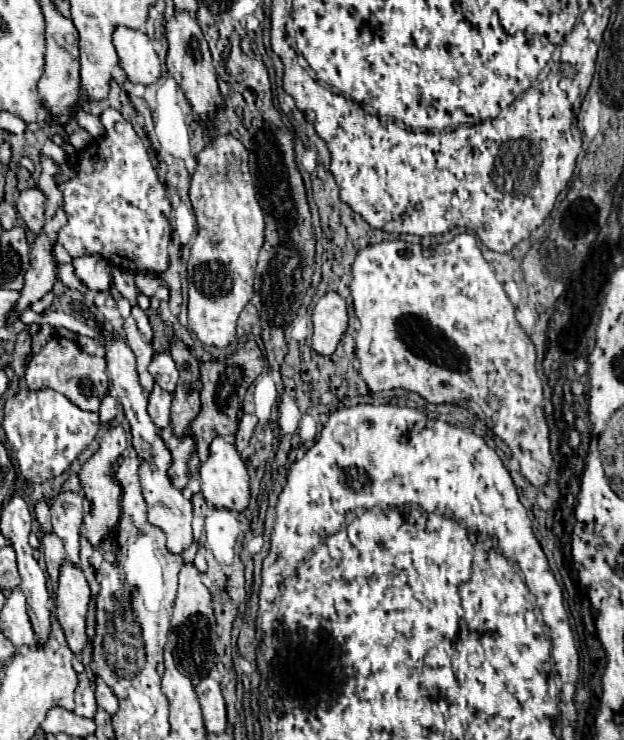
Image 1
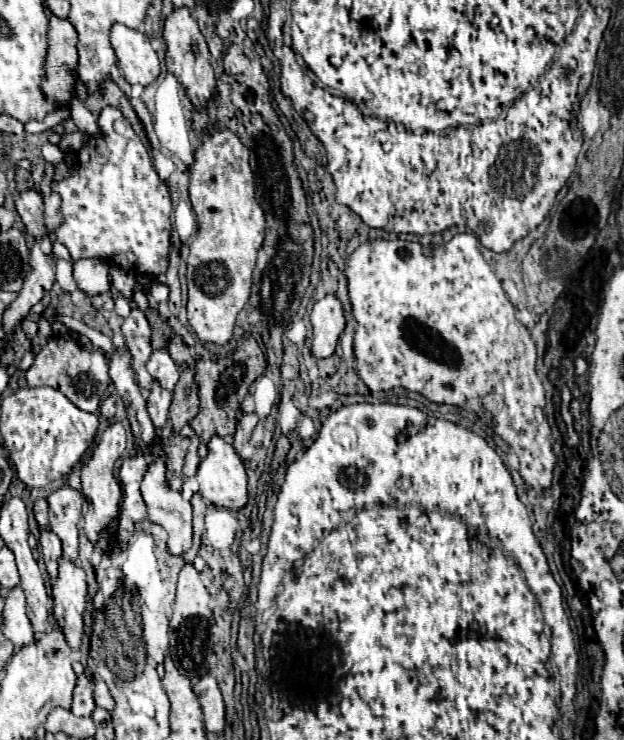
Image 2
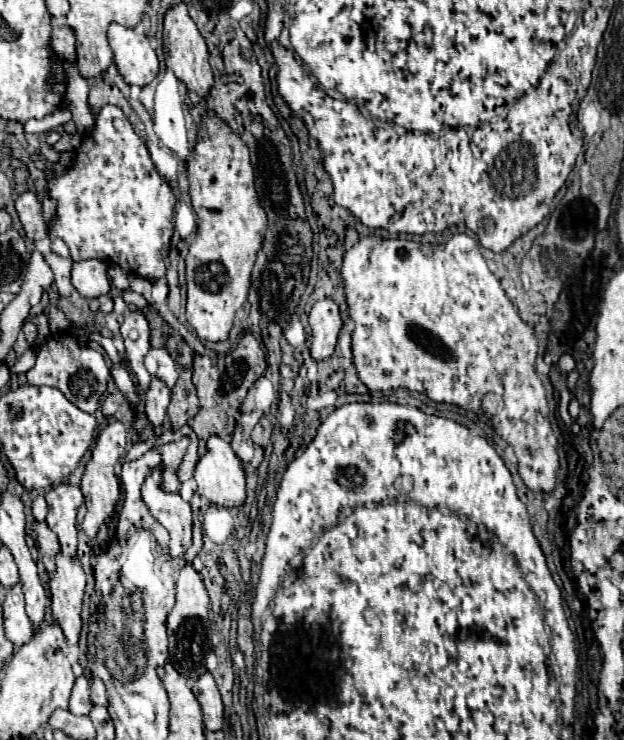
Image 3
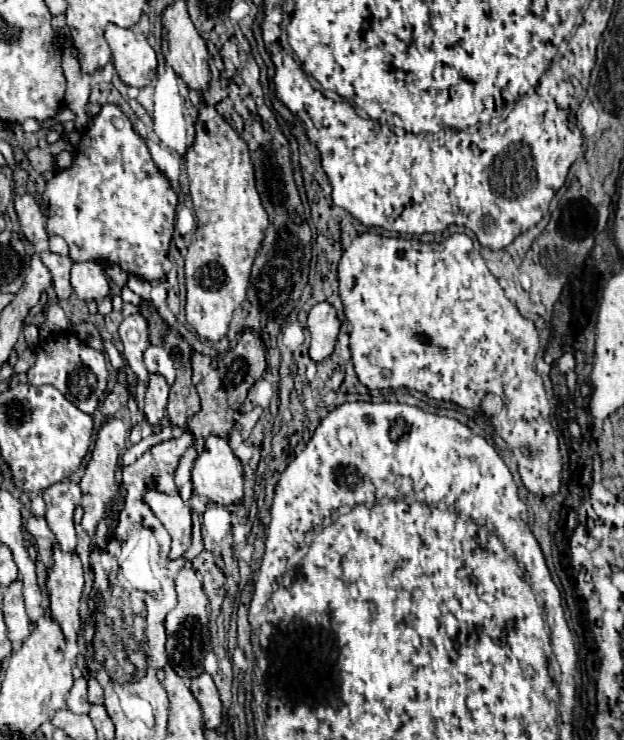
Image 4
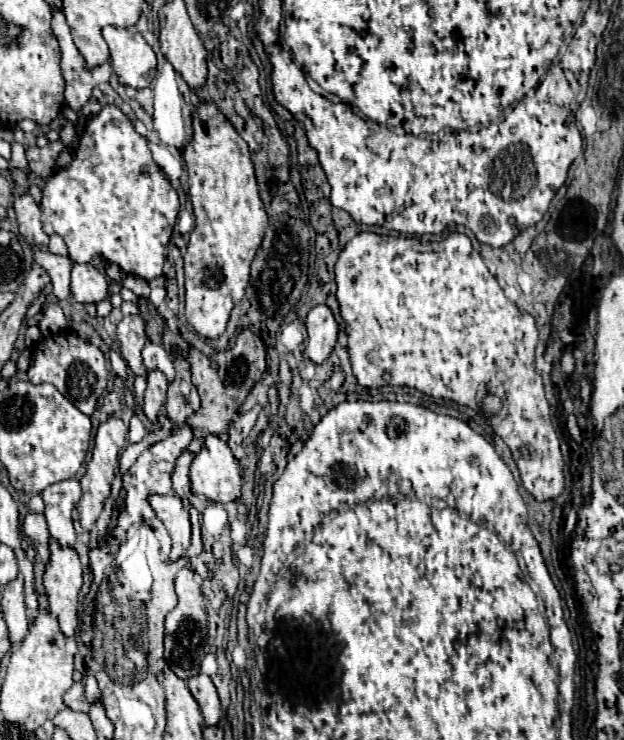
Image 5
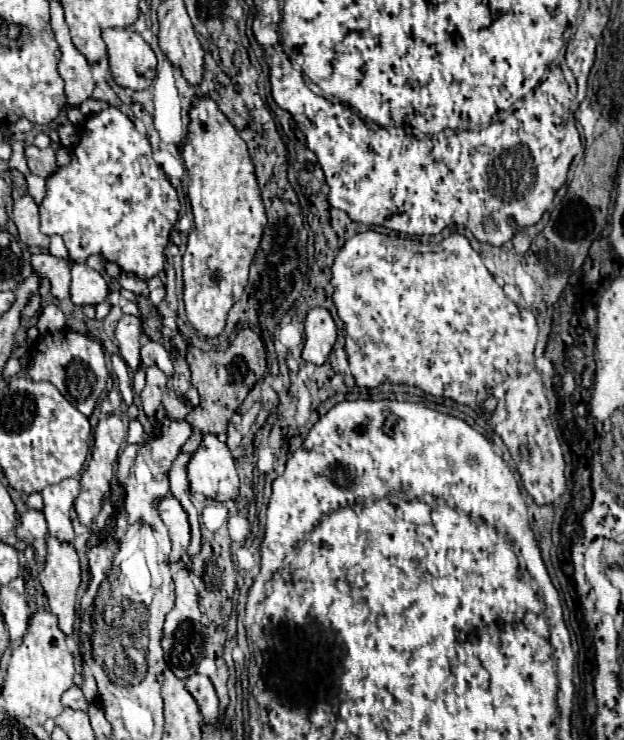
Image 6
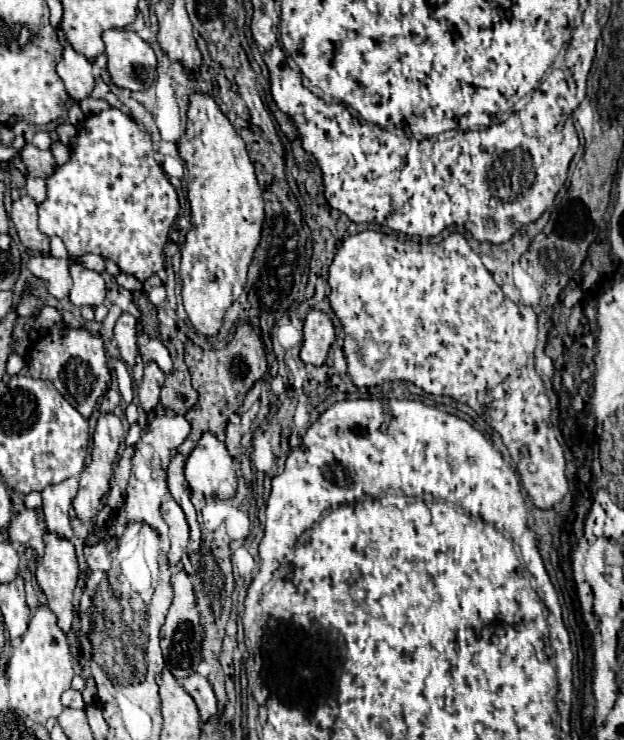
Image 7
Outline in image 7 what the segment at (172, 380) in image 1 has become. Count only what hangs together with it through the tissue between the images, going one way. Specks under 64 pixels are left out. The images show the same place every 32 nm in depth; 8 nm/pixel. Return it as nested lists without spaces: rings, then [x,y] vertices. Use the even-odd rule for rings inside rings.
[[[144,338],[140,342],[140,356],[142,360],[148,364],[148,362],[156,362],[160,366],[162,372],[172,372],[172,358],[168,354],[168,350],[164,348],[164,344],[156,338]]]

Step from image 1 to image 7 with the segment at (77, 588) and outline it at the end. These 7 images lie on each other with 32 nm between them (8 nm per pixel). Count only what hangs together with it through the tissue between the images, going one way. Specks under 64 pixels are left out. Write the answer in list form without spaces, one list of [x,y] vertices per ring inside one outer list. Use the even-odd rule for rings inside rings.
[[[46,532],[44,536],[44,544],[46,544],[46,554],[42,558],[42,562],[38,564],[38,570],[36,570],[36,578],[38,578],[38,584],[40,588],[44,590],[46,598],[48,598],[48,606],[50,610],[58,616],[58,626],[64,630],[64,632],[70,632],[72,628],[72,600],[74,600],[74,588],[76,588],[76,582],[78,582],[78,560],[76,560],[76,552],[74,552],[74,544],[70,540],[60,540],[60,536],[52,534],[52,532]]]

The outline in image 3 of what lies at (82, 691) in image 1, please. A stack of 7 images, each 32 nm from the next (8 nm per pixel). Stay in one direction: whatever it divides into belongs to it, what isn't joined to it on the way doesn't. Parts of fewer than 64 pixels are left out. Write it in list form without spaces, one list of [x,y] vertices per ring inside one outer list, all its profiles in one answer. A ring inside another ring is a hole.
[[[80,676],[70,696],[70,712],[76,716],[88,716],[92,706],[94,704],[90,700],[90,682],[86,676]]]

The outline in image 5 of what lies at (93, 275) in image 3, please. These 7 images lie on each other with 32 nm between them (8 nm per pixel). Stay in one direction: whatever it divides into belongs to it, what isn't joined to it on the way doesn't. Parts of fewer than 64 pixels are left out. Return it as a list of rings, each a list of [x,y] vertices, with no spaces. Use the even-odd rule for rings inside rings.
[[[92,264],[72,266],[72,296],[76,302],[102,302],[108,298],[108,280]]]

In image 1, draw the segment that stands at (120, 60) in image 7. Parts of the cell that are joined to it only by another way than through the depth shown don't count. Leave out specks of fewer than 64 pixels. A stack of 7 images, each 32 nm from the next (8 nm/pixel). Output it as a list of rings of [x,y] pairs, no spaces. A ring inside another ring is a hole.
[[[118,28],[114,32],[114,46],[120,56],[120,66],[128,80],[134,84],[154,84],[160,78],[160,60],[154,52],[152,40],[130,28]]]

